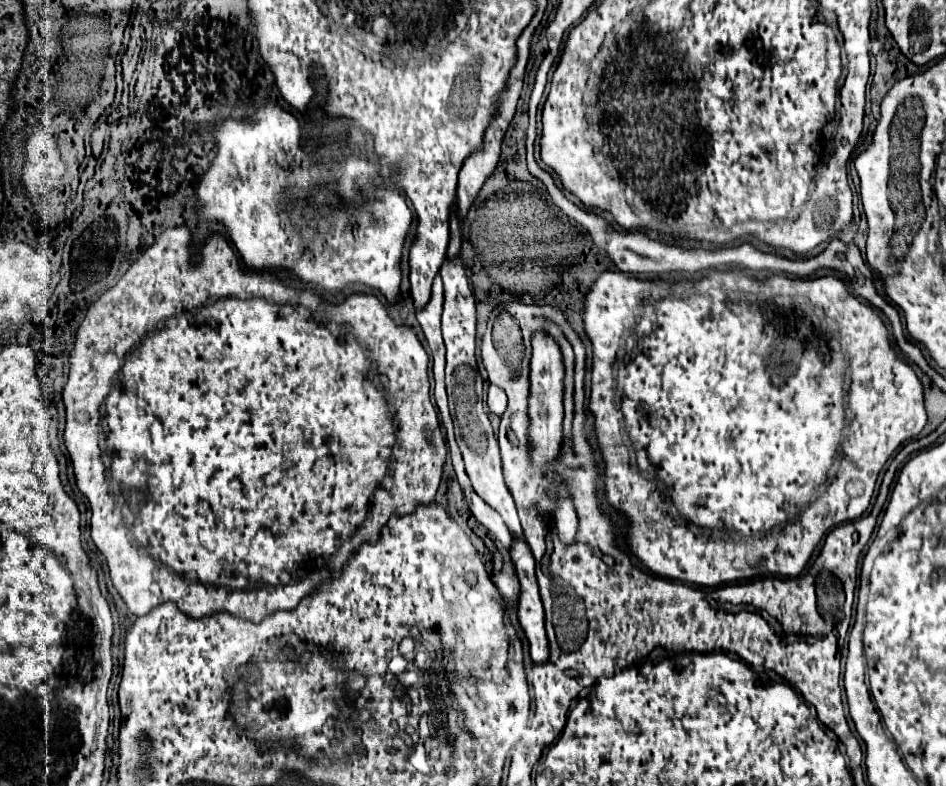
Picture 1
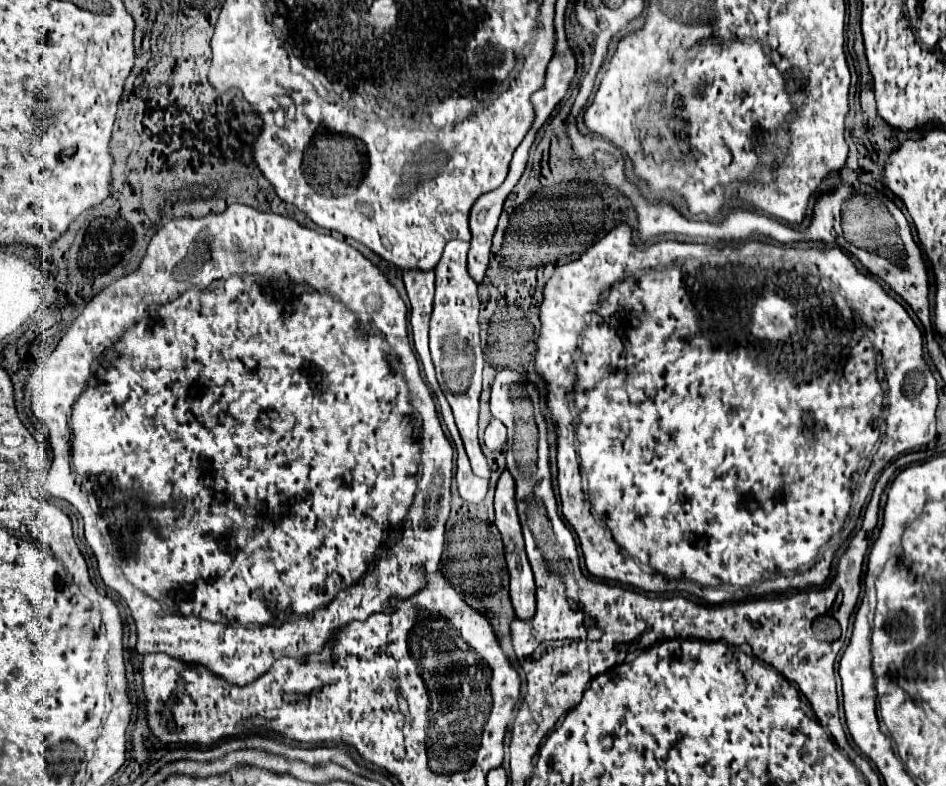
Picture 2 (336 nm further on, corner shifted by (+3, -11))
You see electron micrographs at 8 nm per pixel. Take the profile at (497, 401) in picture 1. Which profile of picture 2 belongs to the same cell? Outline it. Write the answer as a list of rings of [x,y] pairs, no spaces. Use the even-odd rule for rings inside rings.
[[[491,418],[489,426],[485,428],[485,444],[487,444],[487,448],[497,450],[497,448],[501,448],[505,444],[505,440],[507,440],[507,430],[505,430],[503,422],[497,420],[497,418]]]

